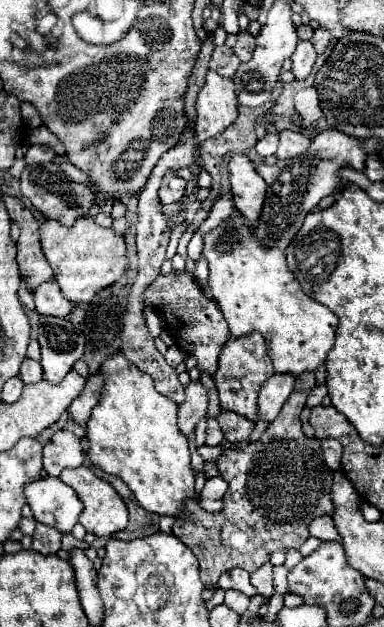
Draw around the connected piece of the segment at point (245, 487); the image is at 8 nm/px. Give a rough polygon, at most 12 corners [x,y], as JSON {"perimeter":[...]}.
{"perimeter":[[293,391],[261,439],[225,449],[225,509],[173,535],[215,589],[299,549],[333,515],[333,471]]}

